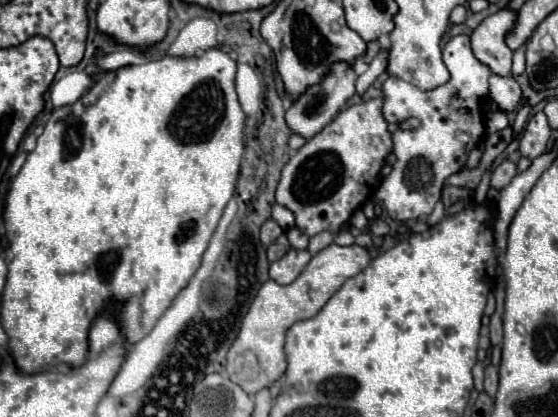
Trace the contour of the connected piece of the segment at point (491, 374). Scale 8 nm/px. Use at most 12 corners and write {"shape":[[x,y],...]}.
{"shape":[[486,366],[484,390],[494,398],[498,388],[498,368]]}

